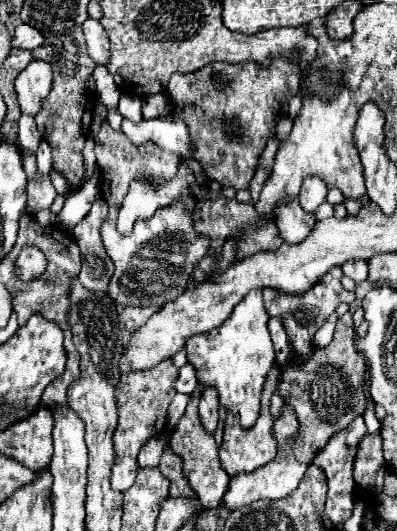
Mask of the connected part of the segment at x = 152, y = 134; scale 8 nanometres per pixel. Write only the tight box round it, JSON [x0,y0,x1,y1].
[122,115,194,159]

